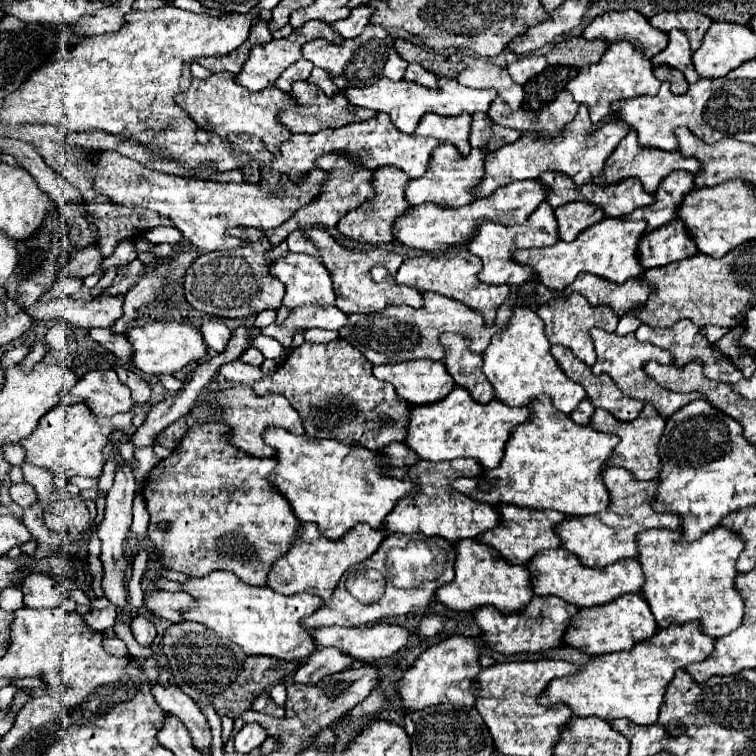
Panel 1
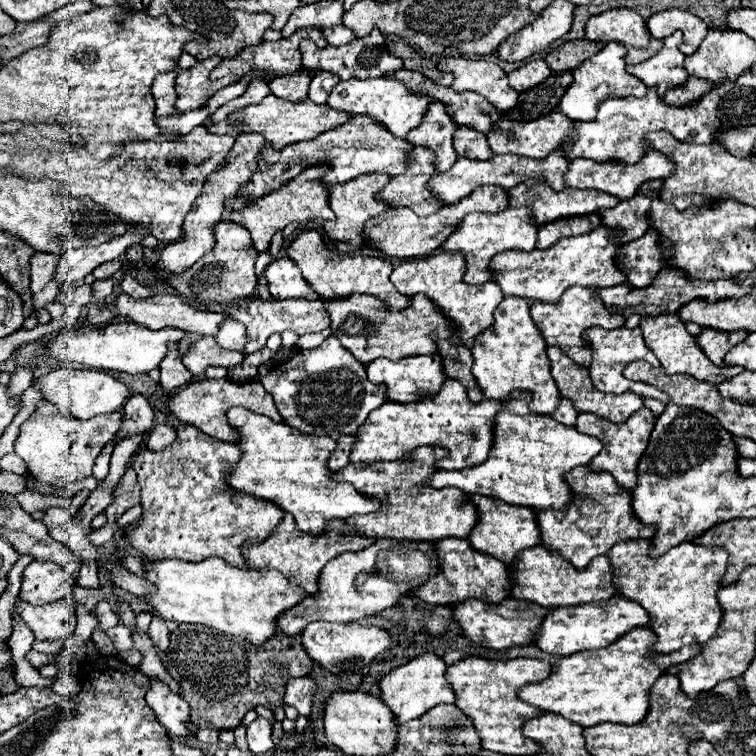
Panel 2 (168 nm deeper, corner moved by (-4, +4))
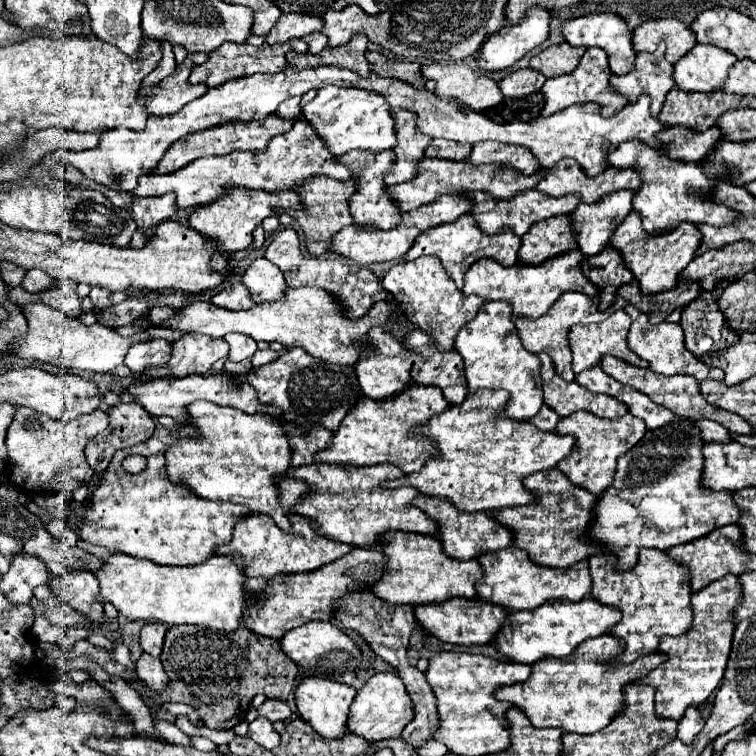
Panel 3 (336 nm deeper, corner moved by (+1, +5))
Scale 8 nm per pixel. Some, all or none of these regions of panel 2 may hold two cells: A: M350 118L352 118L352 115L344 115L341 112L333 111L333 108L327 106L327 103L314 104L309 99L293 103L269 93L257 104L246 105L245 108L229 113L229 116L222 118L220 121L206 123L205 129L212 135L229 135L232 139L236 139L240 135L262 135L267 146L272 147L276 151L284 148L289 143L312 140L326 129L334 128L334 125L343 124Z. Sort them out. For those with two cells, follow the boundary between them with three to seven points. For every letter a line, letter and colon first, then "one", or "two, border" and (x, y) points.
A: one

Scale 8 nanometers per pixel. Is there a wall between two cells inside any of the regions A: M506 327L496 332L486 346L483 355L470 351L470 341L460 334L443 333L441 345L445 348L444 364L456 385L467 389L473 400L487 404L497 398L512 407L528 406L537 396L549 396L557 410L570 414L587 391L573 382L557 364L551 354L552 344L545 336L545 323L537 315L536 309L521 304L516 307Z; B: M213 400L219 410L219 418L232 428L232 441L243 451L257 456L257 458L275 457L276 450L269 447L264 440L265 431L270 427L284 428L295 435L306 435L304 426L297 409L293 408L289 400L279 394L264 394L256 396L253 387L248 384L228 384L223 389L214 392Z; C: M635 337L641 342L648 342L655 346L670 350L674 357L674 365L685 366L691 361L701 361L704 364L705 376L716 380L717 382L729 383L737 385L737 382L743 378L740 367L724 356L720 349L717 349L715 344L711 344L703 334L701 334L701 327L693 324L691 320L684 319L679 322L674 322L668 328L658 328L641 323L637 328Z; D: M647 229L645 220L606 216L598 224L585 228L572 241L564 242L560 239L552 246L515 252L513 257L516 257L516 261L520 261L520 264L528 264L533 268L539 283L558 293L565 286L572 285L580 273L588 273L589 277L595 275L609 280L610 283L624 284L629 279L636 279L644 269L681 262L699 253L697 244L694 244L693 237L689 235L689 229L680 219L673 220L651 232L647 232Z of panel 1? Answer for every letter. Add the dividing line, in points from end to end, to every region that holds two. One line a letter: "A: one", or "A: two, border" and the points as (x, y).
A: two, border (483, 355), (482, 371), (493, 388), (495, 397)
B: one
C: one
D: two, border (647, 232), (639, 241), (637, 249), (640, 265), (643, 269)

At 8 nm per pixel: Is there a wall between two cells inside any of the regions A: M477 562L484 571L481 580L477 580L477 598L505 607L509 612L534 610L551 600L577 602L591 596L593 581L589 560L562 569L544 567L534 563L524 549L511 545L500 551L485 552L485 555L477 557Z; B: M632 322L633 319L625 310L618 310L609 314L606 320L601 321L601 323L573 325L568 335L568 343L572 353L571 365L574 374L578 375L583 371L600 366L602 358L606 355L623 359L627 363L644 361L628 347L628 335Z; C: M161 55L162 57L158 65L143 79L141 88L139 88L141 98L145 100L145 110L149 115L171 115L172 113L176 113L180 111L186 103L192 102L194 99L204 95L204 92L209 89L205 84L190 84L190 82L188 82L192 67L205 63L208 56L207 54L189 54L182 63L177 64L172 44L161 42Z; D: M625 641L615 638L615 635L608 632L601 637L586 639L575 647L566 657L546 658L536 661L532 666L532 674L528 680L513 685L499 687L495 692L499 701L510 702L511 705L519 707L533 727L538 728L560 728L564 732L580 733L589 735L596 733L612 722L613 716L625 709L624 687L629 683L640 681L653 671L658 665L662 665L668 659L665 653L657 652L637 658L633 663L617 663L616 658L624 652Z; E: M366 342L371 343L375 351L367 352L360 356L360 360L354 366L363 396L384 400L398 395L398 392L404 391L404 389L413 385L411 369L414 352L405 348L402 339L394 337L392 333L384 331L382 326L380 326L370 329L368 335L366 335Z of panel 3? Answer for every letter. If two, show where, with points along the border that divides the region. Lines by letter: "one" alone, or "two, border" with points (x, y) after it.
A: one
B: one
C: two, border (177, 64), (169, 74), (157, 83), (141, 86)
D: one
E: one

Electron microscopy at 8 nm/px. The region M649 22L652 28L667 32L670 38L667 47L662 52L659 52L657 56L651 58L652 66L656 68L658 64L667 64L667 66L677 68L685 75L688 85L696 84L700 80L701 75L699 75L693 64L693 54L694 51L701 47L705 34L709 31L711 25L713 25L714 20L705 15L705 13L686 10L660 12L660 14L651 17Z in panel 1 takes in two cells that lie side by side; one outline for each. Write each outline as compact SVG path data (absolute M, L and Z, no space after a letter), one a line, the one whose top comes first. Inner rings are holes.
M695 10L686 11L666 11L656 14L649 19L652 28L663 32L671 32L671 30L681 30L685 32L692 51L696 51L701 47L705 34L709 31L714 20L705 13Z
M674 29L668 34L669 44L657 56L651 58L652 66L656 68L658 64L667 64L667 66L677 68L685 75L688 85L696 84L701 75L693 64L694 51L690 48L685 32Z

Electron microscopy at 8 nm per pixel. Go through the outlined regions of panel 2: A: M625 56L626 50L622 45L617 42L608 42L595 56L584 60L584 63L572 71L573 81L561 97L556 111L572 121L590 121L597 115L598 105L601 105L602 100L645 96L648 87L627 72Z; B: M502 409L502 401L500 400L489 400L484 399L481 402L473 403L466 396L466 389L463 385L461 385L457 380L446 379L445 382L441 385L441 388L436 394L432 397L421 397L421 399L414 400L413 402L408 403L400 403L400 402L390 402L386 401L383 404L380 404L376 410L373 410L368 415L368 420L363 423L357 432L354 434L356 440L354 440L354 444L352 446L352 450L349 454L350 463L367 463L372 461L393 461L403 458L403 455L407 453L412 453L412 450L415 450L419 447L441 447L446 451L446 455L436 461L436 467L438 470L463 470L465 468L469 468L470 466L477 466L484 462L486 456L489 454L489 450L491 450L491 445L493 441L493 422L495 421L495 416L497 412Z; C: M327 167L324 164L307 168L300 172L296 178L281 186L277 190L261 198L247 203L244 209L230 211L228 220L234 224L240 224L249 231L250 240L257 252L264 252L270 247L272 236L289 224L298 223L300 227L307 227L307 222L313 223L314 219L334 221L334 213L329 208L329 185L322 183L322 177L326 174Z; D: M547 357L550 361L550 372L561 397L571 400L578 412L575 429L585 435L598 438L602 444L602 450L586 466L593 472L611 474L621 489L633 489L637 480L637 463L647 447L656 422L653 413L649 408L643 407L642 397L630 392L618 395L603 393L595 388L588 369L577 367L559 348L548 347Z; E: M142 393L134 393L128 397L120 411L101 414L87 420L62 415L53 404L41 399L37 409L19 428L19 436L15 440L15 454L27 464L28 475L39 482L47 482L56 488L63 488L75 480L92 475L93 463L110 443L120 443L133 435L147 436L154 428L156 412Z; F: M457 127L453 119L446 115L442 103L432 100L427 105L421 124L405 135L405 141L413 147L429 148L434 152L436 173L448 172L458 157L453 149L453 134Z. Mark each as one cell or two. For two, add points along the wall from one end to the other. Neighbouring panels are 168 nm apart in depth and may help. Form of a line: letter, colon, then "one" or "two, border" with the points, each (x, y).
A: one
B: one
C: one
D: two, border (642, 407), (622, 422), (614, 422), (586, 411), (578, 413)
E: two, border (121, 410), (120, 426), (110, 441)
F: one

